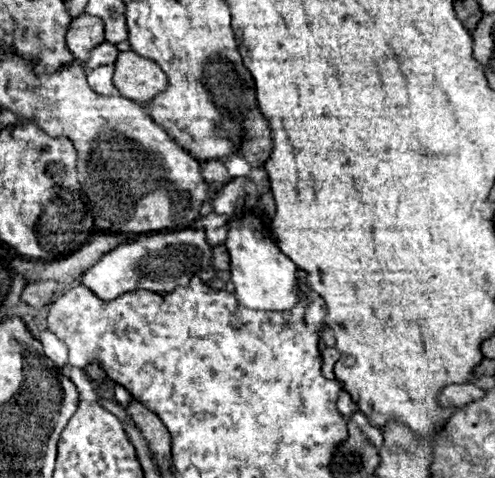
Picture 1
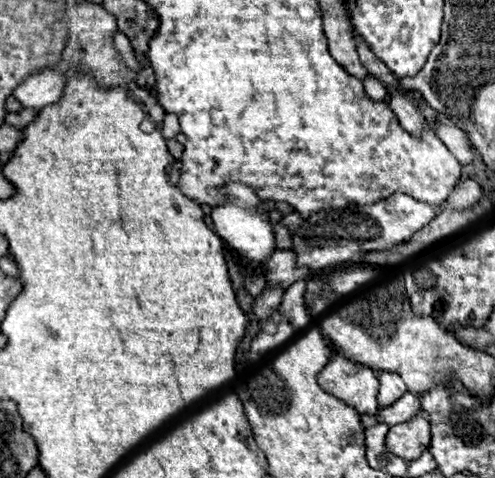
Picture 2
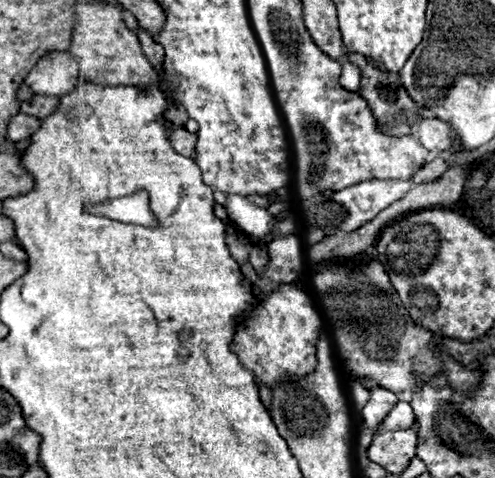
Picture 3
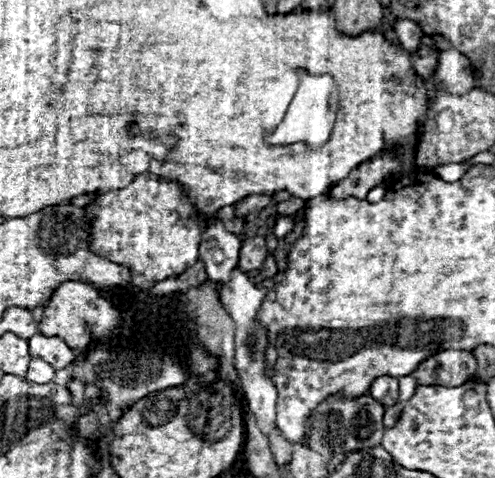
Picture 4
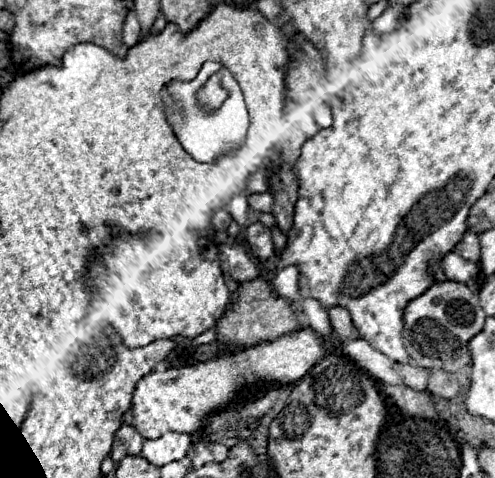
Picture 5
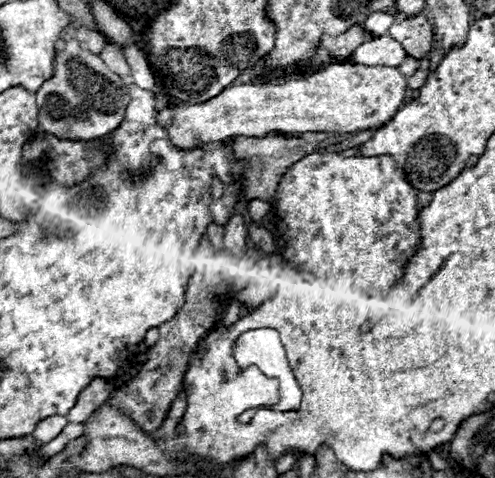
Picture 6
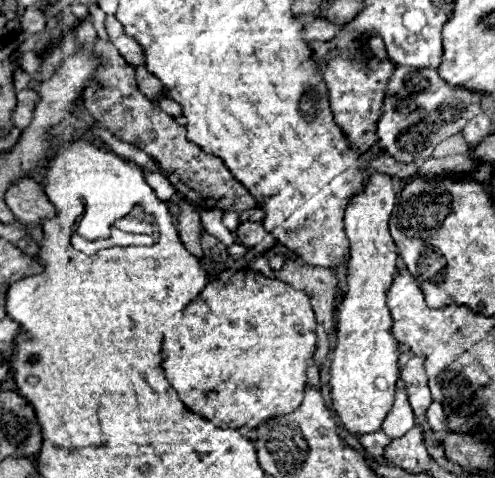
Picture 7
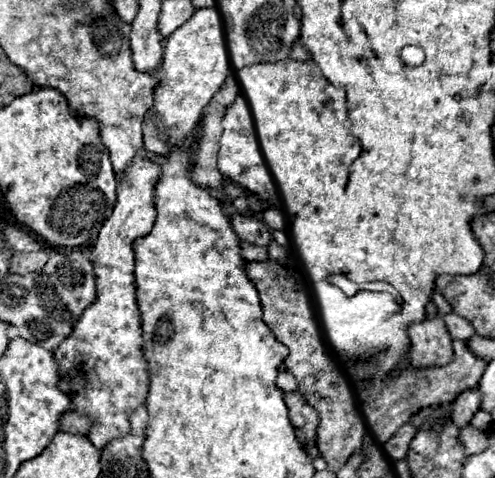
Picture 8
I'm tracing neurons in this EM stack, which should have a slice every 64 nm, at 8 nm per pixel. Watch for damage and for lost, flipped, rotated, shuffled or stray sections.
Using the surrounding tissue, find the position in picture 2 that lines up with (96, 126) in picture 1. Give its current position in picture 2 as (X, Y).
(390, 334)

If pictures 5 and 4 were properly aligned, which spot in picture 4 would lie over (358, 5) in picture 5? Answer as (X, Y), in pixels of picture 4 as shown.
(485, 126)

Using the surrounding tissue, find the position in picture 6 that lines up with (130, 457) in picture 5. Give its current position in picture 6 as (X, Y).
(414, 53)

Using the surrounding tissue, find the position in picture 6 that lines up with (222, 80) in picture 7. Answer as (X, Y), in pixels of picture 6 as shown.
(103, 298)

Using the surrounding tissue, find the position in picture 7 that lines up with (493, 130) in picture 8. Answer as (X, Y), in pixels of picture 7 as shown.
(44, 427)

